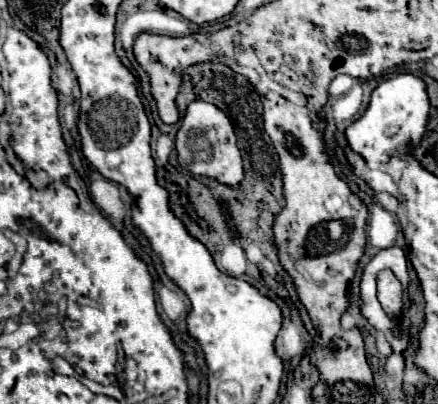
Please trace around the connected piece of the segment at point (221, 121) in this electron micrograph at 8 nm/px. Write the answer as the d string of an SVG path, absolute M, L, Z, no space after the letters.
M198 100L188 106L182 126L176 134L176 152L178 162L184 164L184 168L188 168L192 174L206 174L228 186L238 186L240 180L244 180L244 164L242 156L238 154L234 126L226 112L220 112L220 108L214 104Z

